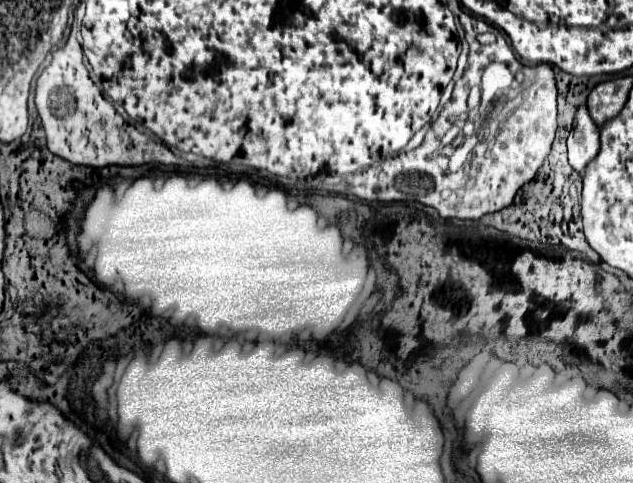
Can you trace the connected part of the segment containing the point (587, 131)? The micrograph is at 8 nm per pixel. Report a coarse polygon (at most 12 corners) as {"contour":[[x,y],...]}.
{"contour":[[578,106],[568,162],[582,174],[600,150],[600,128]]}

